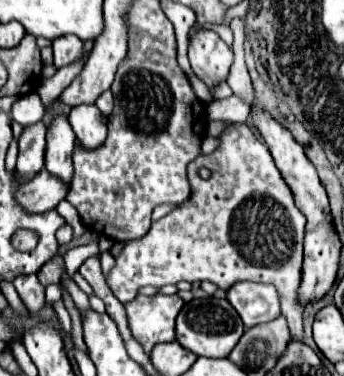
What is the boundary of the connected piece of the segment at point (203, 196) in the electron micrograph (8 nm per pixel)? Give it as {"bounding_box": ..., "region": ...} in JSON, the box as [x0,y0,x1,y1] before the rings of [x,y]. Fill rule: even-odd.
{"bounding_box":[108,122,306,340],"region":[[[230,122],[218,136],[220,144],[210,156],[198,156],[188,164],[192,196],[170,214],[152,224],[146,236],[126,242],[124,250],[116,258],[114,270],[108,274],[108,286],[120,302],[130,302],[136,298],[136,290],[142,286],[162,288],[166,284],[186,282],[214,282],[218,288],[228,290],[238,280],[250,282],[270,282],[276,286],[282,298],[282,314],[288,320],[294,340],[304,340],[304,302],[298,298],[298,288],[302,284],[302,240],[306,218],[296,208],[288,184],[282,180],[270,150],[264,142],[258,142],[254,132],[246,124]],[[200,168],[208,168],[212,176],[202,180],[198,176]]]}

